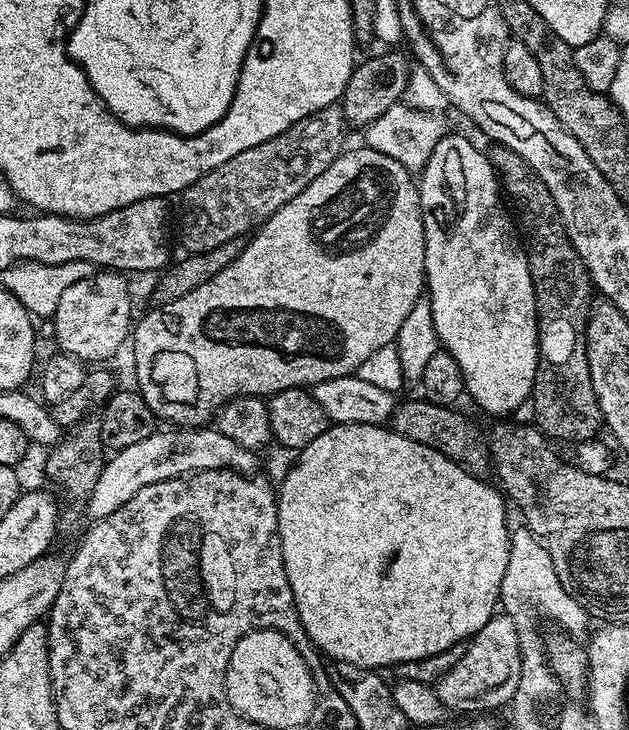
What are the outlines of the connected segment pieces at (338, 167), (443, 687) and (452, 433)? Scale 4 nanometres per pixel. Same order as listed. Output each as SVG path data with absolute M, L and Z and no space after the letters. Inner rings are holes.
M367 146L359 147L360 148L349 147L347 150L341 152L340 157L334 162L330 162L330 166L326 166L326 170L322 170L322 174L318 174L318 178L314 178L314 182L310 182L310 186L306 186L306 190L302 190L302 194L290 198L290 202L286 206L282 206L267 222L260 225L251 239L245 243L240 257L230 266L226 266L226 270L222 270L217 276L210 278L210 282L202 282L202 286L198 286L198 290L190 290L190 294L182 294L182 298L171 300L168 304L153 307L153 312L148 312L141 320L139 317L139 319L135 321L134 331L130 336L132 356L136 359L137 385L135 384L135 387L146 402L146 406L150 406L150 410L156 415L157 421L164 422L164 420L169 420L169 422L172 423L169 425L182 428L203 428L215 417L220 409L227 406L234 398L238 398L239 396L262 396L267 398L275 394L275 392L290 390L291 388L308 390L311 389L313 385L326 382L327 379L342 378L343 376L359 373L362 362L366 362L366 358L370 358L370 354L374 354L374 350L382 350L382 346L386 346L395 341L398 330L402 330L402 321L406 318L406 314L410 314L410 310L414 307L414 302L418 302L418 298L426 288L424 278L424 223L422 222L422 214L420 213L420 189L417 181L414 179L413 173L409 171L409 169L401 166L398 162L394 162L394 158L386 158L386 154L382 154L378 150Z
M497 614L478 630L471 640L467 641L466 654L447 672L434 687L438 698L449 713L488 714L492 708L511 705L514 690L518 690L520 677L520 632L516 621L507 614Z
M423 398L408 400L395 409L390 424L395 431L402 433L406 438L414 442L422 442L422 446L430 446L438 450L446 458L450 458L454 463L461 464L467 472L473 474L484 474L489 471L490 457L488 455L488 445L482 432L479 432L462 413L456 412L455 407L447 404L435 404Z

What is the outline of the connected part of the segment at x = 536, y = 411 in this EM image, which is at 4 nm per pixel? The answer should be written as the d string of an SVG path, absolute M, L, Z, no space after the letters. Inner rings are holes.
M574 358L571 364L557 368L536 369L530 397L531 419L545 437L556 440L595 440L602 428L600 407L594 394L594 386L588 373L588 359Z

